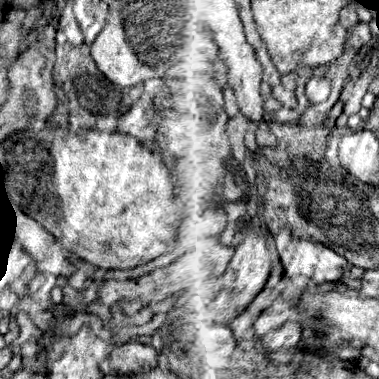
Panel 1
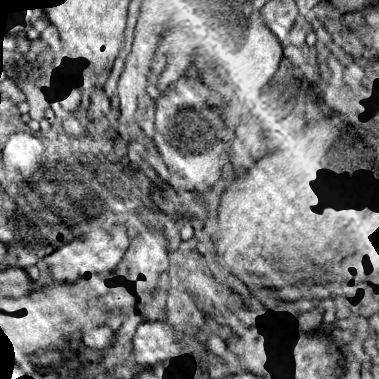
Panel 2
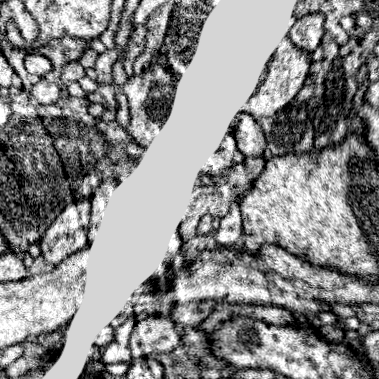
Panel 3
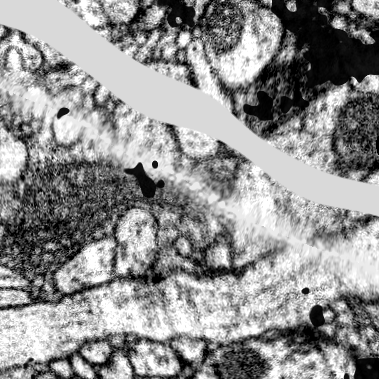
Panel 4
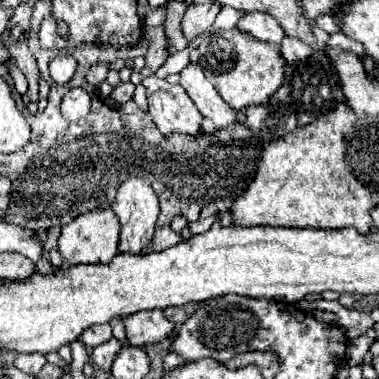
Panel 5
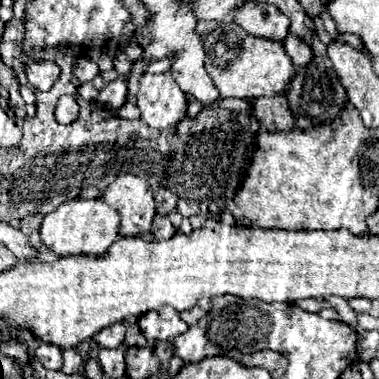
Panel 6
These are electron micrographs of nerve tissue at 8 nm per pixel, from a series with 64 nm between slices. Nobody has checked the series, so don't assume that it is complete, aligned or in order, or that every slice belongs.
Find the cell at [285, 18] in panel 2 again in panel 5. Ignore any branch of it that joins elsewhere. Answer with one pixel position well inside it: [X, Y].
[263, 27]

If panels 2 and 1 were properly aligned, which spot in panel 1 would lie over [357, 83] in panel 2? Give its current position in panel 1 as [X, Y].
[14, 85]

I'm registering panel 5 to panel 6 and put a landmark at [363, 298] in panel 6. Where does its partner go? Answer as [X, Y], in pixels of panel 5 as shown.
[359, 297]

